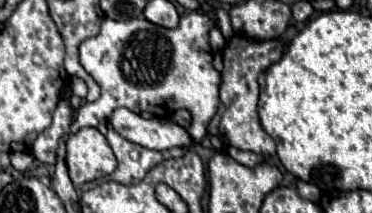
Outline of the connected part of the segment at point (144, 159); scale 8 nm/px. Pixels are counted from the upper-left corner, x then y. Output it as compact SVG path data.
M109 129L106 135L109 146L113 148L115 156L117 156L117 170L103 178L103 180L117 180L121 184L137 184L145 178L147 170L151 170L155 164L167 160L167 158L179 158L183 156L183 148L169 148L163 152L153 152L153 150L145 150L141 146L135 146L133 142L121 138L117 132Z

